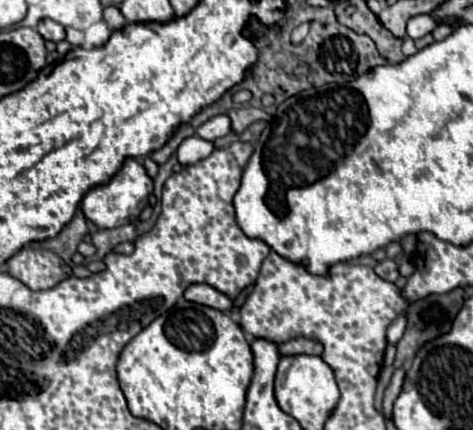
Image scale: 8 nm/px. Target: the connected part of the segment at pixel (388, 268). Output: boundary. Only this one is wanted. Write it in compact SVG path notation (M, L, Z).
M381 260L377 266L375 266L375 272L383 278L383 280L389 280L389 282L395 282L399 278L399 268L393 260Z

